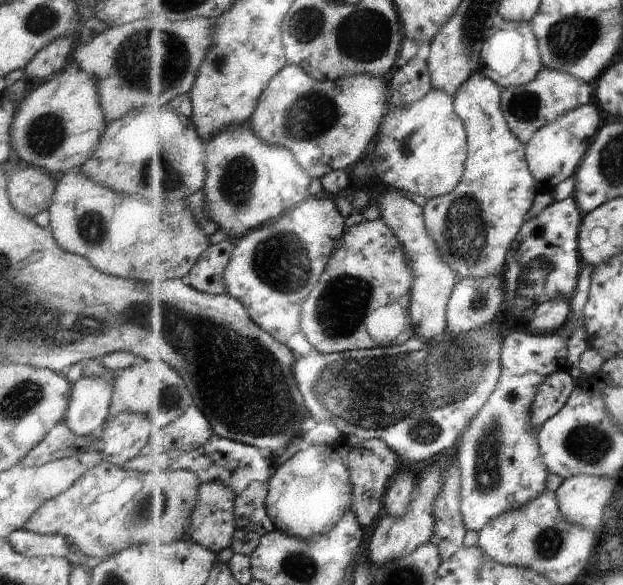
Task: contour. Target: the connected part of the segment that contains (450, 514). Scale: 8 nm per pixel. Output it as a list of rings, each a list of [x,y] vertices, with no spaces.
[[[456,454],[455,463],[452,464],[452,471],[444,484],[444,490],[440,492],[435,504],[436,534],[431,542],[440,548],[442,560],[449,560],[465,546],[465,536],[469,534],[468,524],[464,519],[462,511],[462,462]]]

